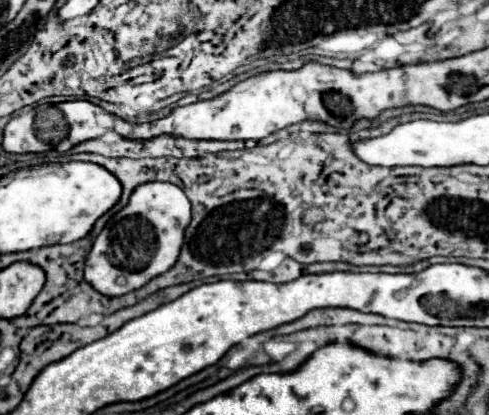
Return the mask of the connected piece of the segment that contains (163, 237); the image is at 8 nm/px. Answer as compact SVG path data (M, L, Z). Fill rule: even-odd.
M147 181L139 185L131 193L129 203L117 211L95 237L85 257L85 281L107 297L119 297L143 287L175 265L189 221L191 203L183 189L167 181Z

